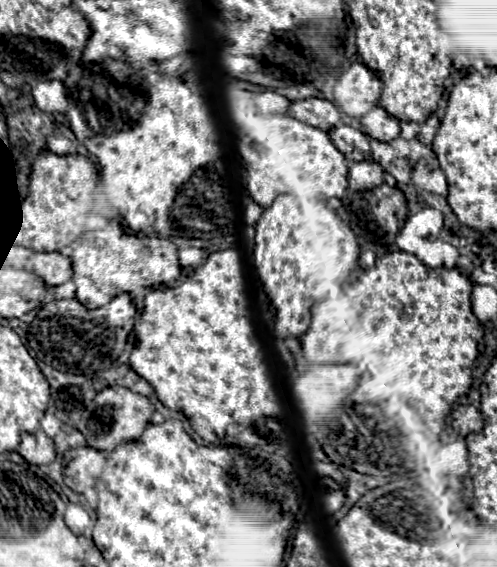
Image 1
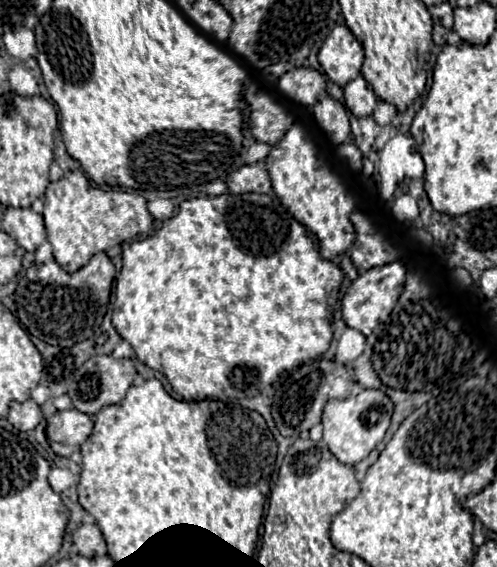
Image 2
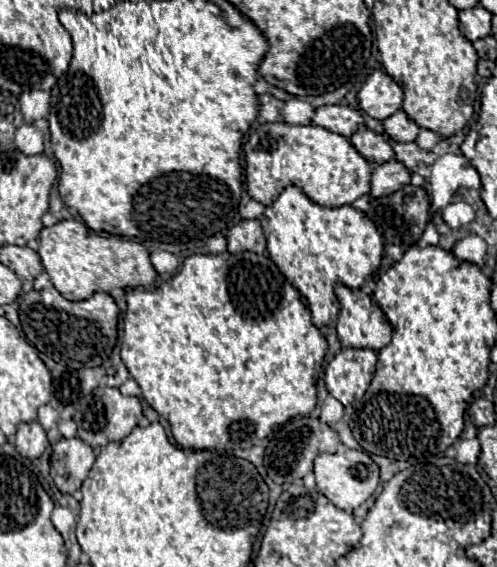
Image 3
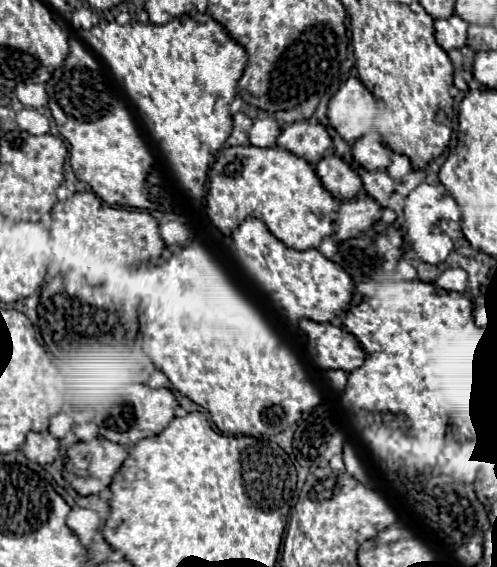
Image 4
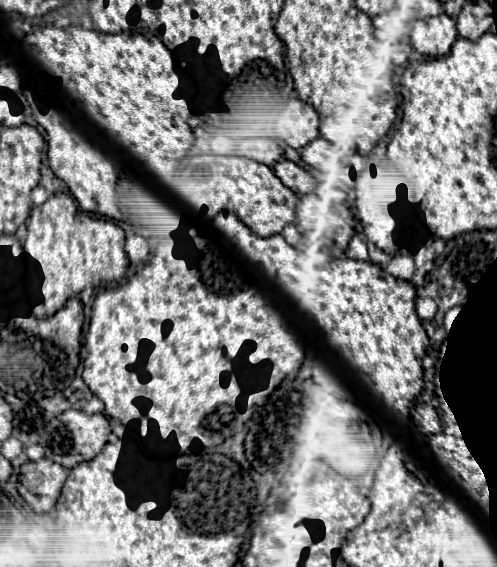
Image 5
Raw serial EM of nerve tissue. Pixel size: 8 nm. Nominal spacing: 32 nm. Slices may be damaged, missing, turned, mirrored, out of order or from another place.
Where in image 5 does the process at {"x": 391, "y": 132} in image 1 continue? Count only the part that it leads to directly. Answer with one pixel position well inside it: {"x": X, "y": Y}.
{"x": 319, "y": 154}

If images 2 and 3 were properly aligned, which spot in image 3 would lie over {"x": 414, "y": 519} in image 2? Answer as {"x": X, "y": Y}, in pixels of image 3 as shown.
{"x": 420, "y": 561}

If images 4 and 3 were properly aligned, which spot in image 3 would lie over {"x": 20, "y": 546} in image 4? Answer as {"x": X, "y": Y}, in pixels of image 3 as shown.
{"x": 10, "y": 542}

